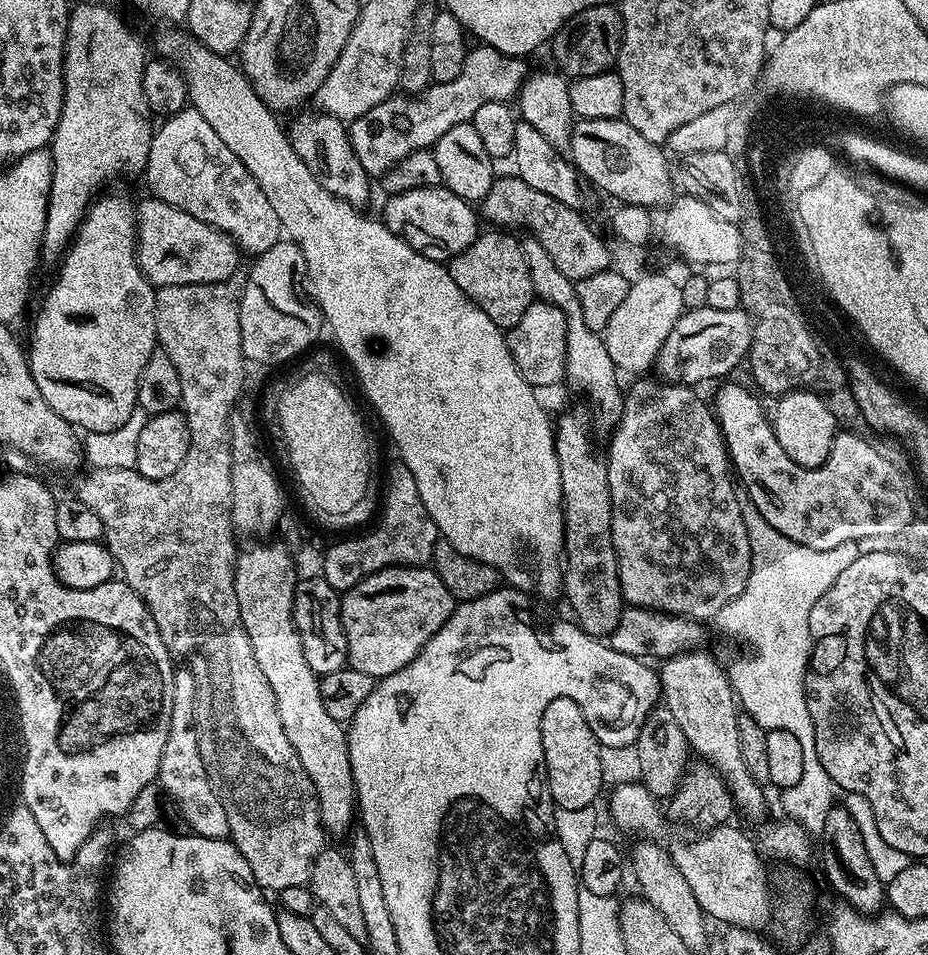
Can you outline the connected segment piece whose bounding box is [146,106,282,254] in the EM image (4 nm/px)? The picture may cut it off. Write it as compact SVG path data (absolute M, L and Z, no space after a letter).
M185 106L163 123L152 134L146 169L148 188L152 191L149 193L225 232L245 253L259 254L280 243L282 229L274 206L270 206L250 170L234 158L234 150L214 134L210 122L206 122L196 108Z

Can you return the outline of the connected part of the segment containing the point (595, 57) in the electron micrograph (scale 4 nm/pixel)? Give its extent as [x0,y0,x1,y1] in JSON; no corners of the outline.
[550,2,623,78]

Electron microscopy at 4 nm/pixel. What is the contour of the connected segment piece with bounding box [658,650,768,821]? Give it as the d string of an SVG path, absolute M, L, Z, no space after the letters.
M697 650L694 652L683 652L677 656L672 656L659 665L658 675L660 678L660 690L663 703L674 714L674 719L678 722L678 727L682 729L682 734L686 734L686 742L693 753L696 752L703 763L709 764L722 779L732 795L732 802L737 813L740 812L748 820L763 821L764 815L768 812L768 800L764 797L765 789L746 770L746 762L742 758L742 750L738 746L738 701L732 693L732 683L728 680L727 671L723 667L716 665L714 657L708 650Z

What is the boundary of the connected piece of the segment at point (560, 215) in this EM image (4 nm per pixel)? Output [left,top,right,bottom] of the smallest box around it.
[482,174,613,282]

